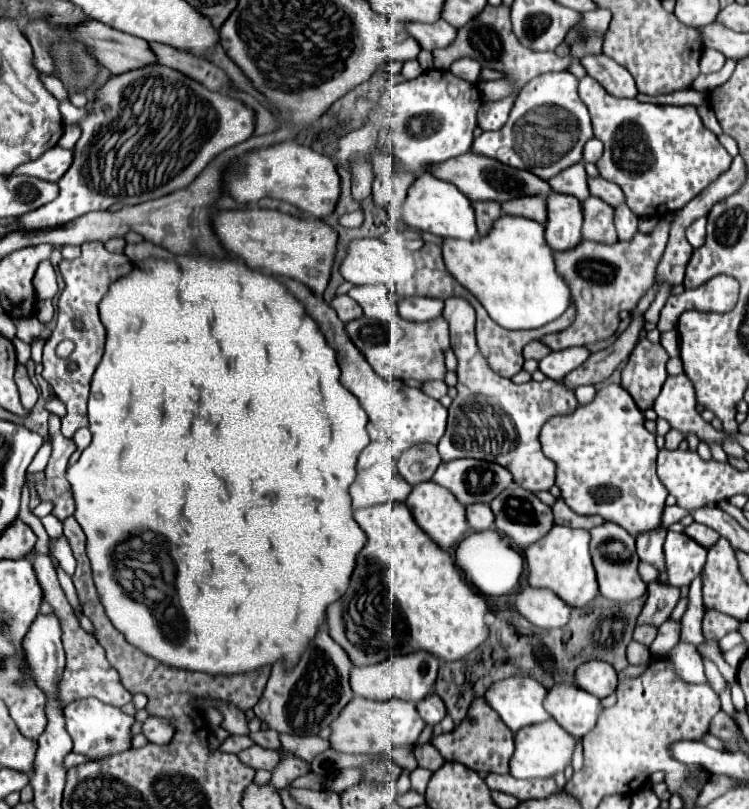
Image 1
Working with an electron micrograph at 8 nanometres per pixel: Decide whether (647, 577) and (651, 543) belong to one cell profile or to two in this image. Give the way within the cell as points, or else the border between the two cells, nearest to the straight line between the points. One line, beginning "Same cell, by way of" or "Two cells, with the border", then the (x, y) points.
Two cells, with the border (639, 560), (645, 561), (649, 564), (653, 564), (653, 566), (657, 568), (658, 578), (656, 579), (656, 582)

